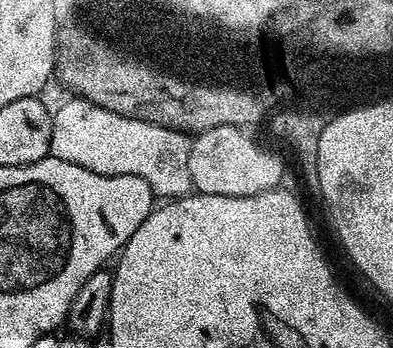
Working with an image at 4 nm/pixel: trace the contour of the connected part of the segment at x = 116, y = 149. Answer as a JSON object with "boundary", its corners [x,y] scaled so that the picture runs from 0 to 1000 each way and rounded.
{"boundary":[[[188,276],[135,325],[130,365],[132,448],[252,503],[344,503],[384,537],[410,572],[478,566],[494,552],[481,477],[483,397],[468,382],[405,365],[323,330],[293,330],[209,279]]]}

